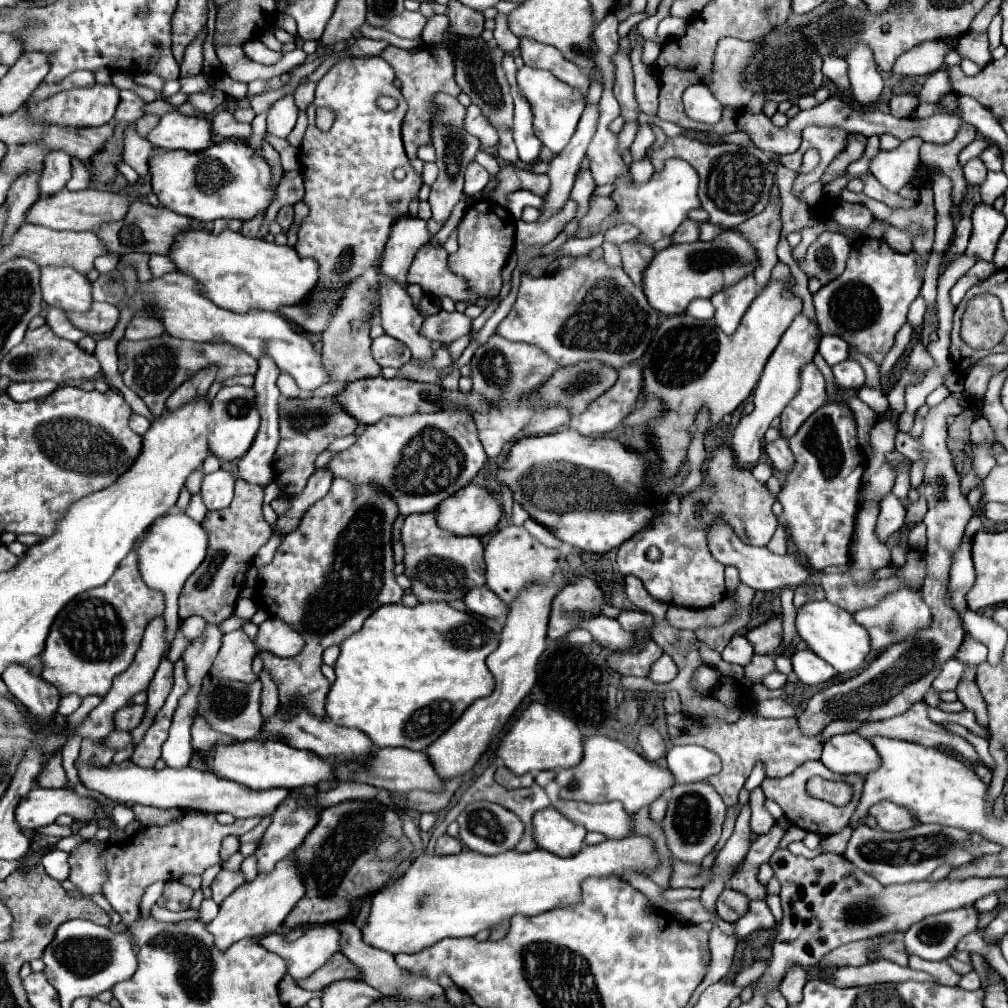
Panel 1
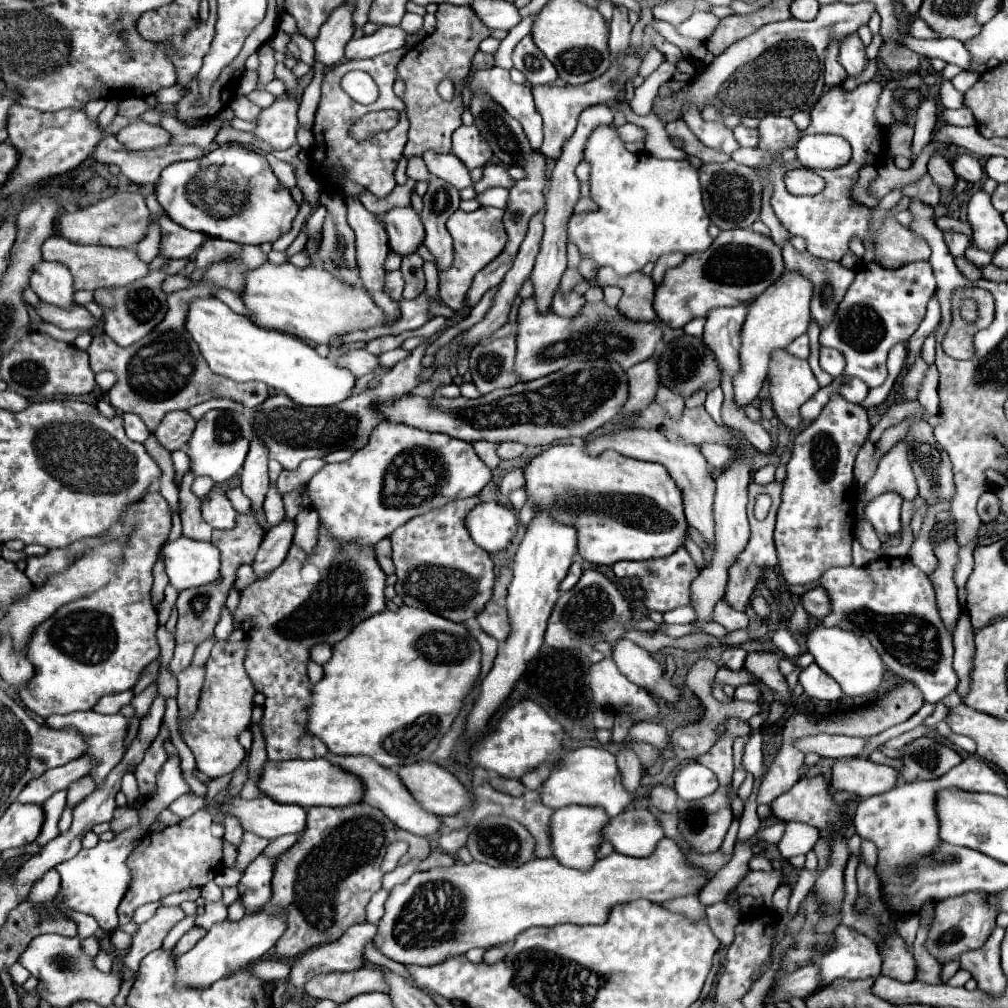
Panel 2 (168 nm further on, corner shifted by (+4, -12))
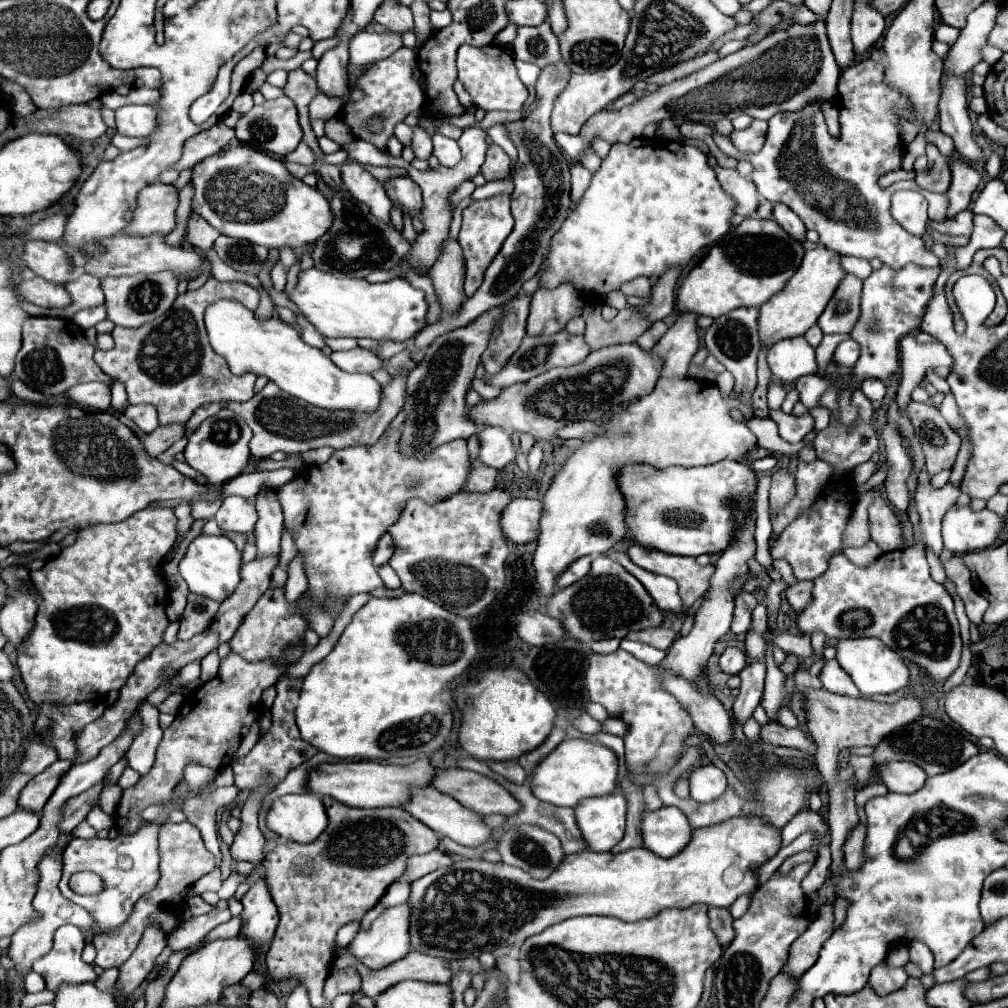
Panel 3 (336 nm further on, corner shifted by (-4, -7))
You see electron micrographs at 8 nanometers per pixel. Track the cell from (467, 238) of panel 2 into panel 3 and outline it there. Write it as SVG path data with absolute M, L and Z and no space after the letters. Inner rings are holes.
M496 194L486 200L474 200L462 212L462 230L458 236L458 244L462 246L464 260L466 260L466 282L464 282L466 296L472 296L480 288L486 268L490 266L494 256L500 252L500 246L506 240L506 236L512 232L512 226L514 226L514 220L510 214L508 194Z

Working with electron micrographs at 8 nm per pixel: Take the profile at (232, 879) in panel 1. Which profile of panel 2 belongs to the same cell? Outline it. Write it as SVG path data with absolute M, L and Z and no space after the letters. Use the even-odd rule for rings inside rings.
M220 899L220 901L212 901L212 903L206 903L204 915L198 915L198 917L196 917L196 925L198 925L198 927L204 927L204 929L210 929L214 923L224 921L226 915L228 915L226 903L224 903L222 899Z

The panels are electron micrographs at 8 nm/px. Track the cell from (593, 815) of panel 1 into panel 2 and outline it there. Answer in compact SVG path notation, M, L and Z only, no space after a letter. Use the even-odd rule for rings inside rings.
M628 809L602 827L602 839L614 845L614 851L632 857L646 857L664 837L660 823L648 809Z

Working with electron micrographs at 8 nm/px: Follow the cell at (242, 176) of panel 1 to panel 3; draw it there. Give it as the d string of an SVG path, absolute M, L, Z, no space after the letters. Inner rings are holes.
M246 144L240 146L228 146L220 154L210 156L208 160L202 160L200 164L194 166L194 176L192 176L196 194L192 200L192 212L204 216L220 234L248 240L252 244L260 244L266 248L302 248L308 244L314 244L324 232L330 232L332 228L332 208L330 202L322 196L318 188L306 186L300 178L292 176L284 162L270 158L268 154L262 154Z

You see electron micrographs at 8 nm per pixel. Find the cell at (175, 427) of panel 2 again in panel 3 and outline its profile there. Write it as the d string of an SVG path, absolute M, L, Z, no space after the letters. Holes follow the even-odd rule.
M176 424L174 426L158 426L154 432L140 436L140 442L142 442L144 450L156 458L164 450L168 450L176 440L180 440L184 434L186 434L184 426L176 426Z

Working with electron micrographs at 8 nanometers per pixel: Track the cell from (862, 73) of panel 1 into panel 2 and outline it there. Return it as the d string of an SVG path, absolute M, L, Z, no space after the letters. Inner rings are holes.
M848 35L842 43L840 43L840 57L838 57L840 65L846 69L846 73L850 77L858 77L862 75L862 71L868 65L868 57L866 57L866 47L860 41L860 37Z

